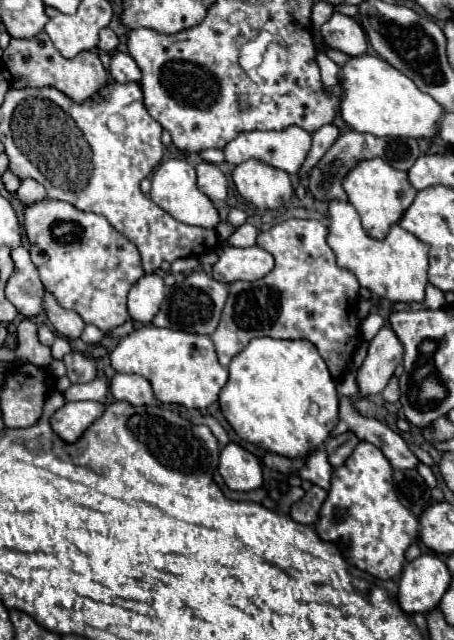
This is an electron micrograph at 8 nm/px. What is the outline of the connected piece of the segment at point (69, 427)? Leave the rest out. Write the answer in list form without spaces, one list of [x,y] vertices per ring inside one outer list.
[[[67,401],[51,417],[53,431],[67,443],[75,443],[85,429],[103,415],[105,405],[99,401]]]

